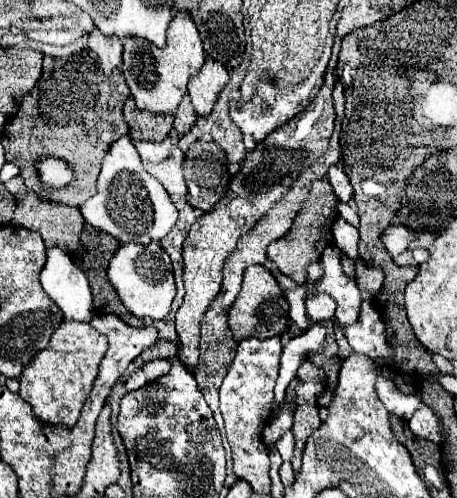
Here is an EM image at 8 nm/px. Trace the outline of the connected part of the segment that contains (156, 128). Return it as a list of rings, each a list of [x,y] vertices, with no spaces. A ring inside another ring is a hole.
[[[133,97],[125,101],[125,121],[129,125],[129,135],[135,141],[159,143],[169,135],[173,127],[171,115],[155,115],[149,111],[139,111],[135,109]]]

